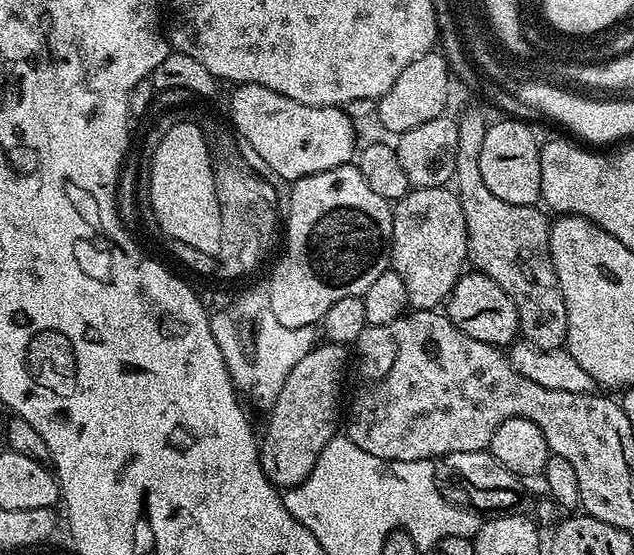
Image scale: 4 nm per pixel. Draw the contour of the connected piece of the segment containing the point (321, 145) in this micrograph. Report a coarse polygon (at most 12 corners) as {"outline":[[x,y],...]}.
{"outline":[[262,84],[232,94],[235,133],[288,184],[349,165],[338,106]]}

